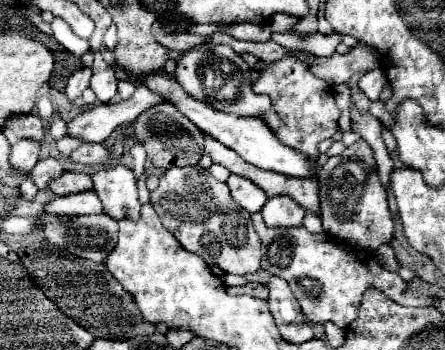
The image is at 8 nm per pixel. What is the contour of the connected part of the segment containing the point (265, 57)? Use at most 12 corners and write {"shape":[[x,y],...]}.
{"shape":[[214,34],[210,44],[228,44],[238,54],[250,52],[272,62],[288,52],[270,42],[242,42],[228,34]]}

